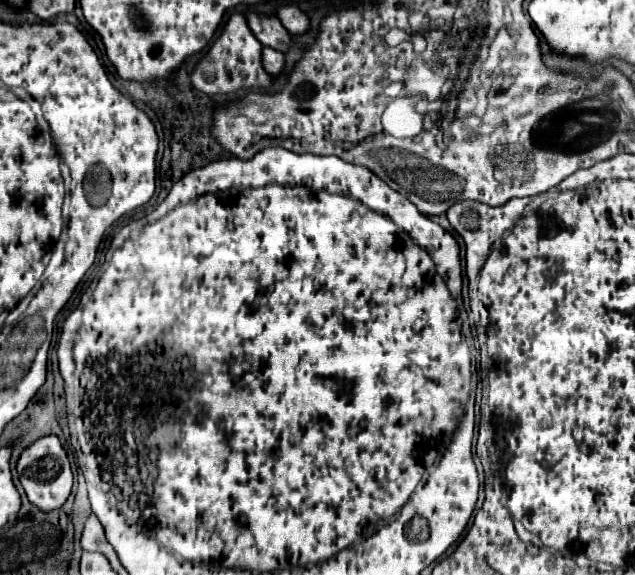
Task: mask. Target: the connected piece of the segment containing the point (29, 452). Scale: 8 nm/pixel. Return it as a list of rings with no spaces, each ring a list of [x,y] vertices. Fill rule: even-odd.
[[[50,434],[50,436],[42,436],[36,442],[32,442],[18,458],[16,462],[16,472],[18,472],[18,480],[28,496],[28,500],[38,506],[40,510],[44,510],[44,506],[50,510],[60,508],[66,498],[70,496],[72,490],[72,470],[70,470],[70,462],[66,456],[66,450],[62,448],[58,436]],[[44,486],[46,486],[46,494],[44,494]],[[46,502],[46,504],[44,504]]]

